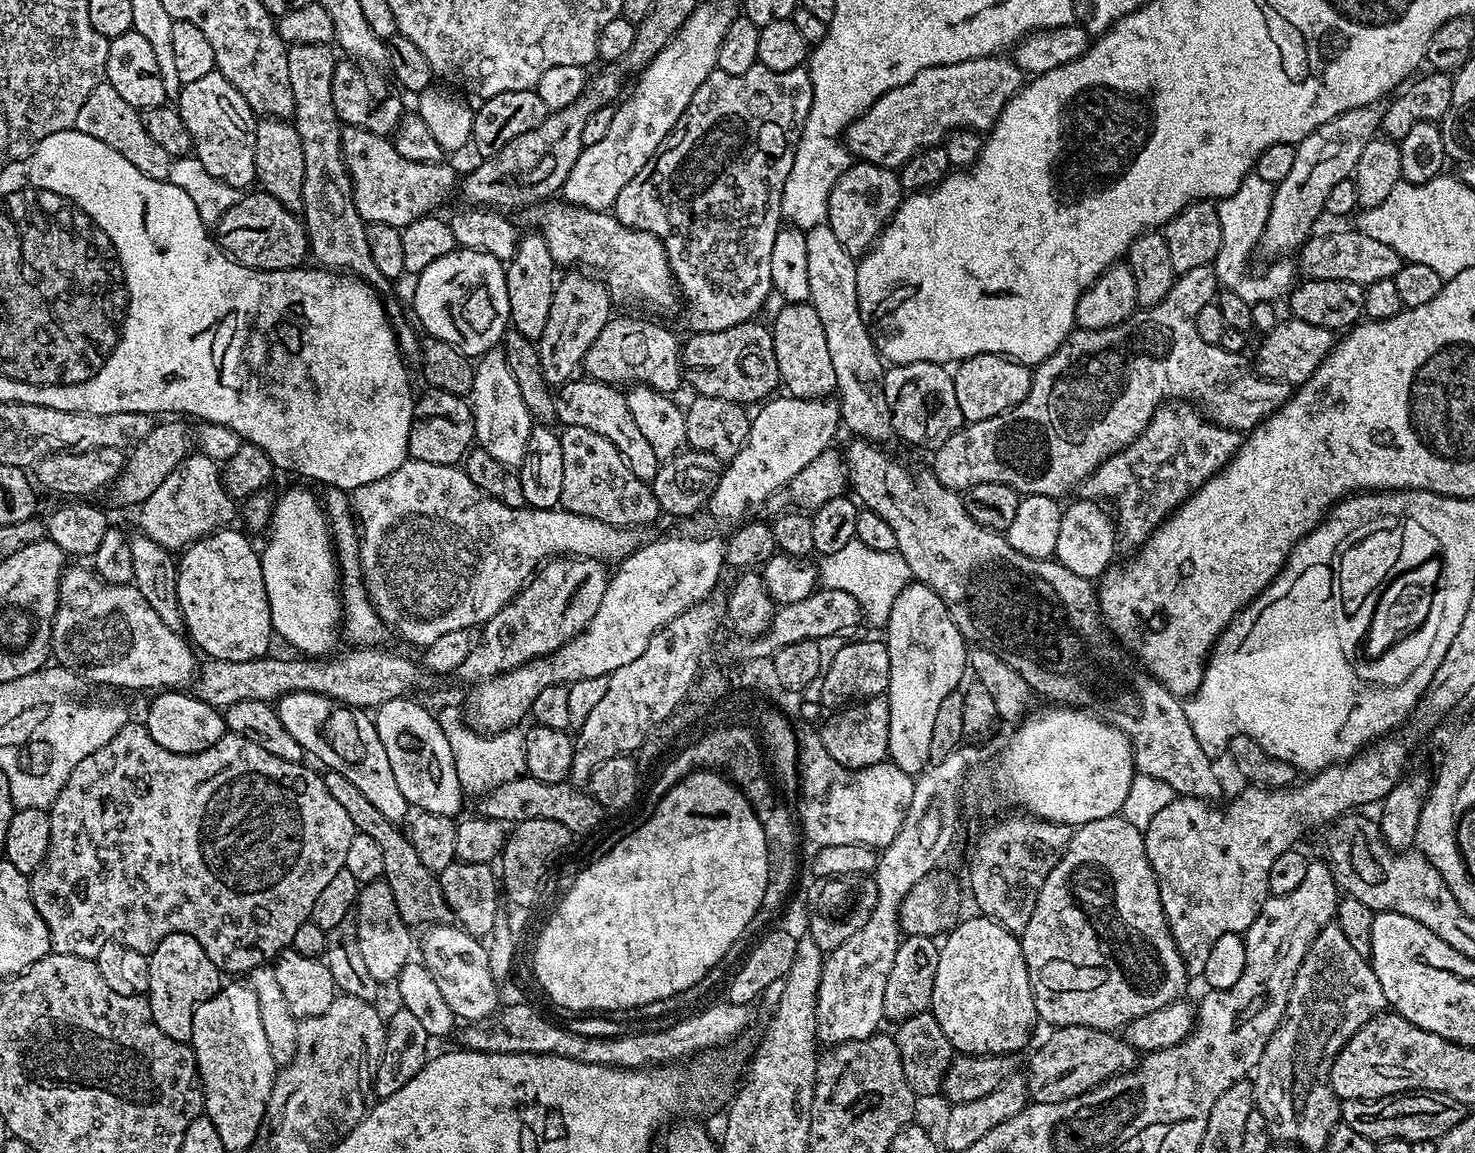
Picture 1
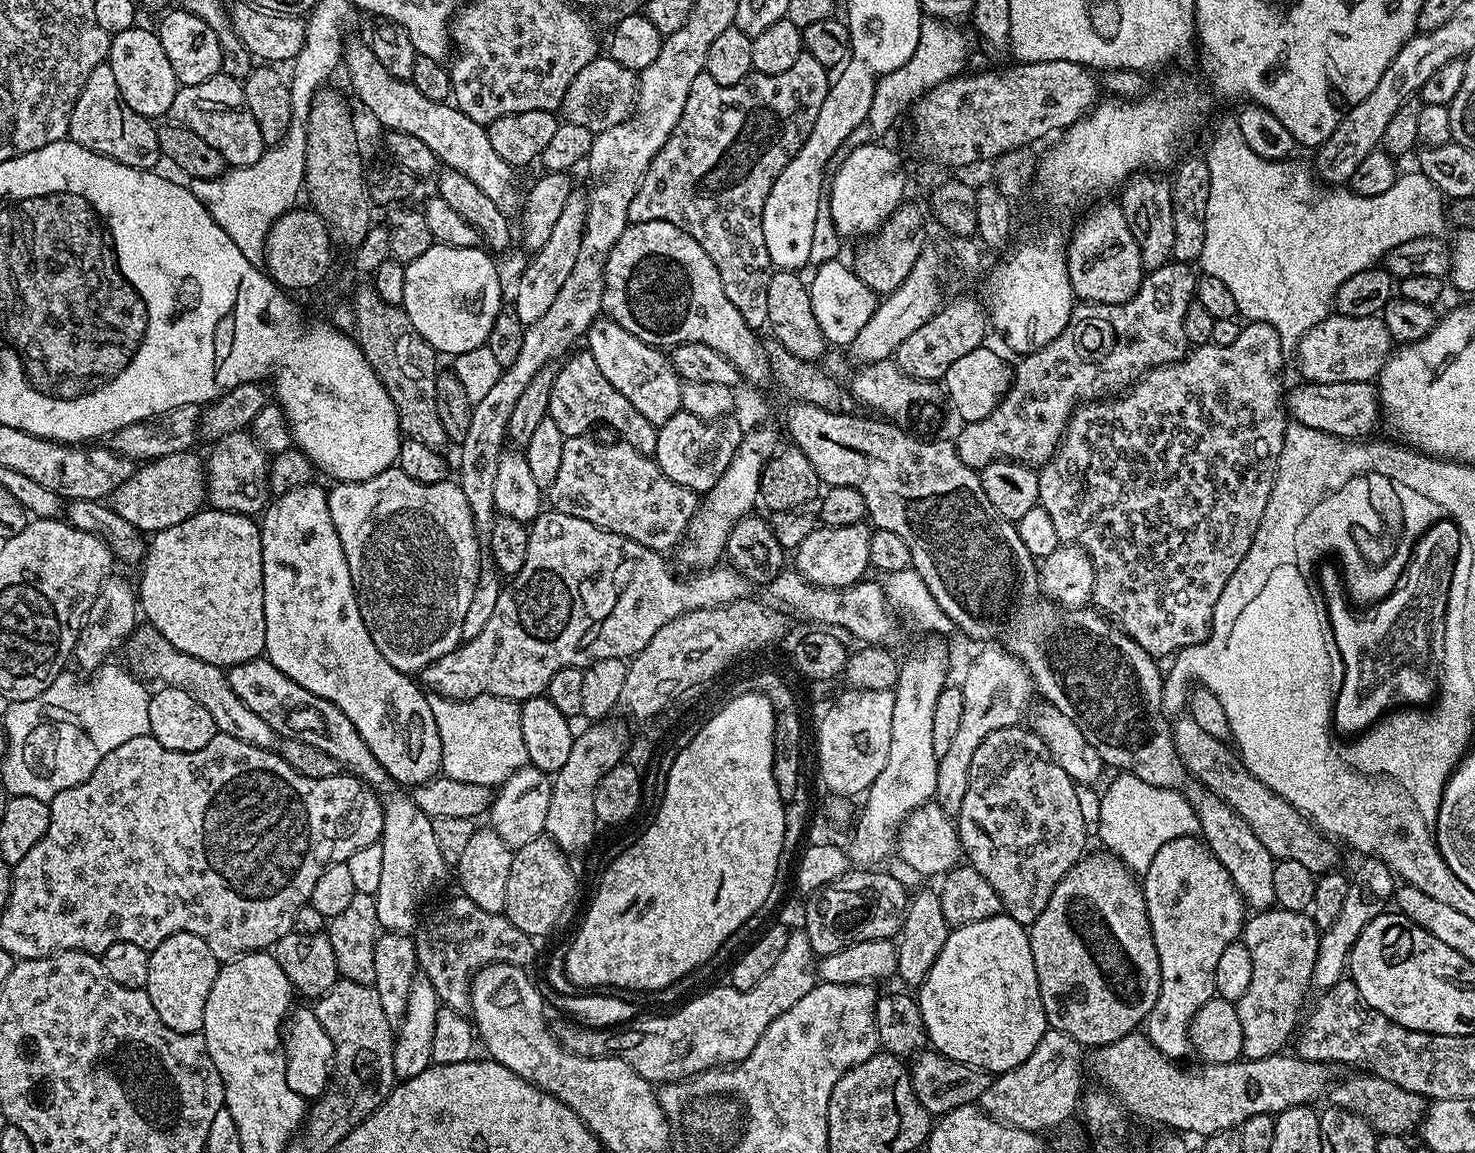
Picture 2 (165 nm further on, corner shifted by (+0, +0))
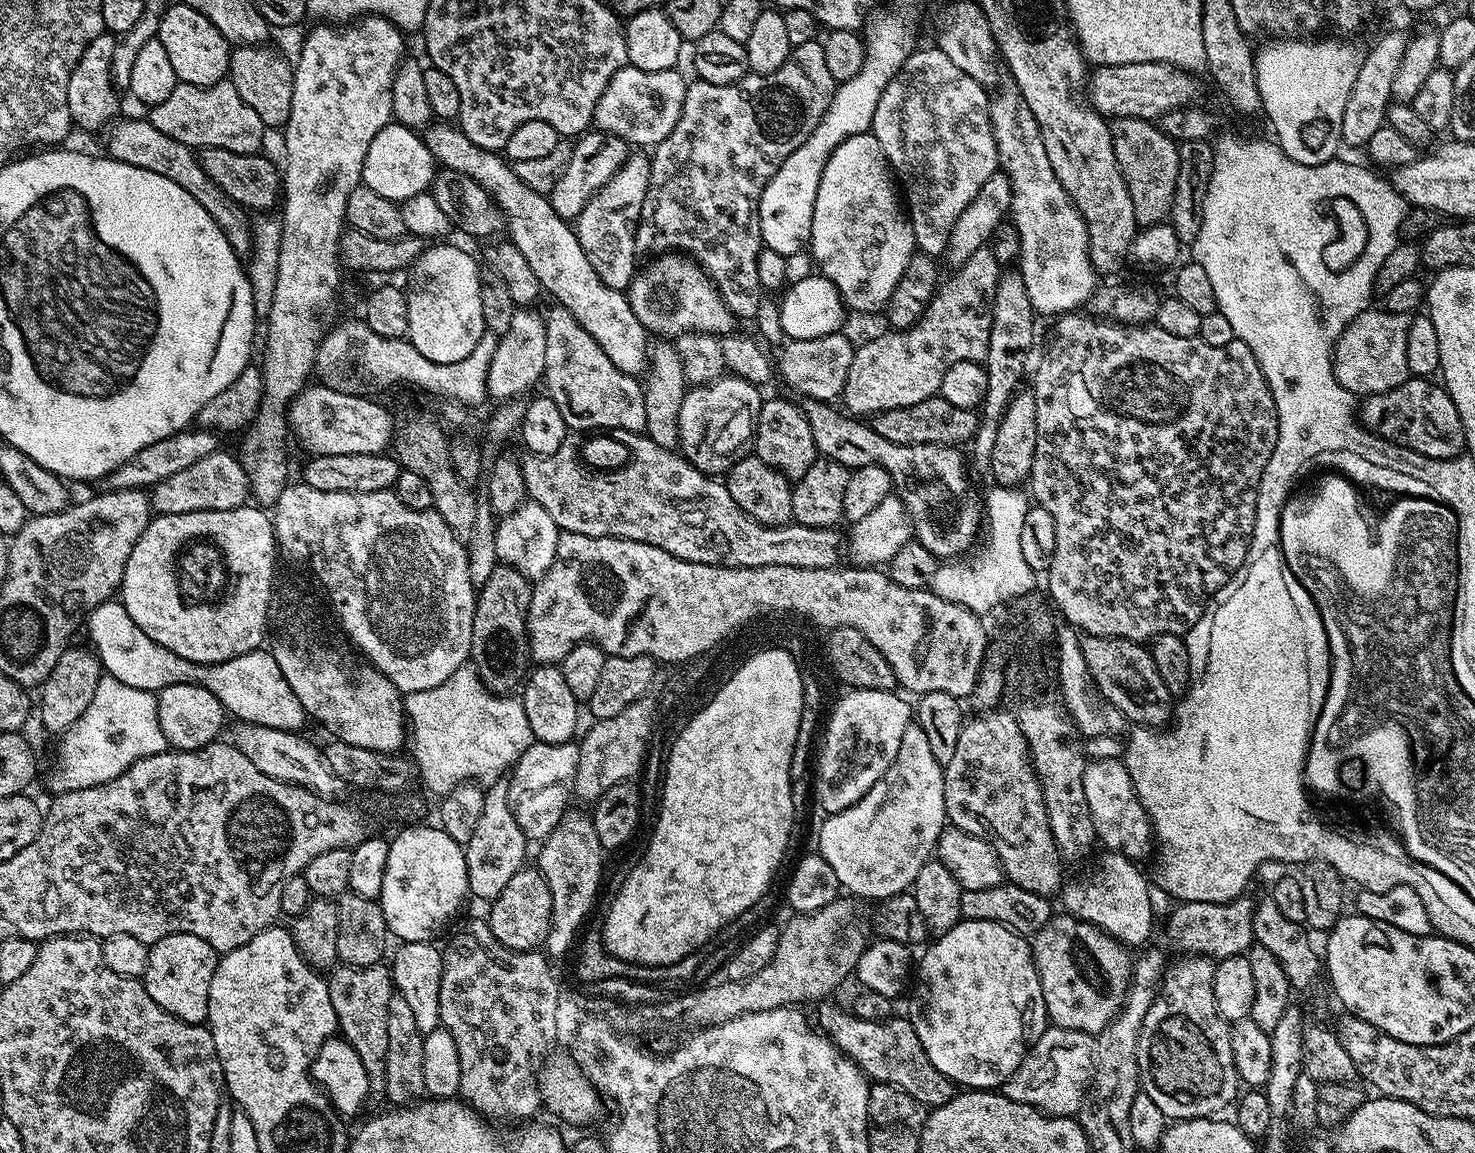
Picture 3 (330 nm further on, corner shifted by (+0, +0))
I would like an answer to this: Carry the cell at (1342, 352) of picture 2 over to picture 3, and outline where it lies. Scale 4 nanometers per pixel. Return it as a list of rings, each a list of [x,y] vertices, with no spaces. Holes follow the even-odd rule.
[[[1369,310],[1358,314],[1341,334],[1332,354],[1332,372],[1336,381],[1357,398],[1394,390],[1409,379],[1406,336],[1411,319],[1406,314],[1387,310]]]

